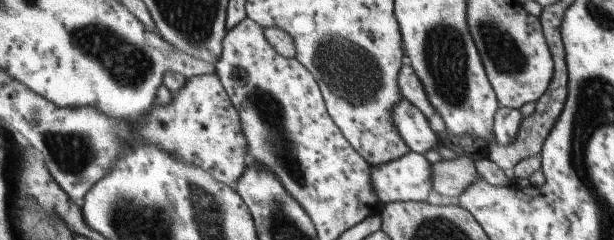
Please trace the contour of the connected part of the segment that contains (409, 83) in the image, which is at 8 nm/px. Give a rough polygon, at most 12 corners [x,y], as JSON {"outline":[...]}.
{"outline":[[403,63],[398,82],[403,97],[427,118],[437,113],[417,70]]}

